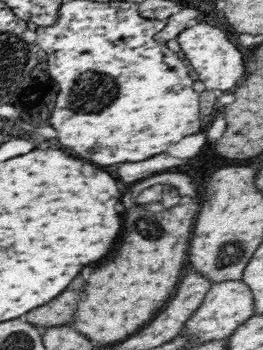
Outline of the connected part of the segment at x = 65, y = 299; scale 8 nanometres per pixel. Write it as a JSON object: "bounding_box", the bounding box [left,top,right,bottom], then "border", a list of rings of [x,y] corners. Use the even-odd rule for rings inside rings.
{"bounding_box":[22,286,80,328],"border":[[[68,286],[64,290],[64,294],[60,294],[52,302],[48,302],[48,306],[40,306],[36,310],[30,310],[22,318],[28,318],[28,322],[32,322],[34,326],[46,326],[46,328],[68,324],[74,318],[78,300],[80,300],[78,290],[70,290],[70,286]]]}

